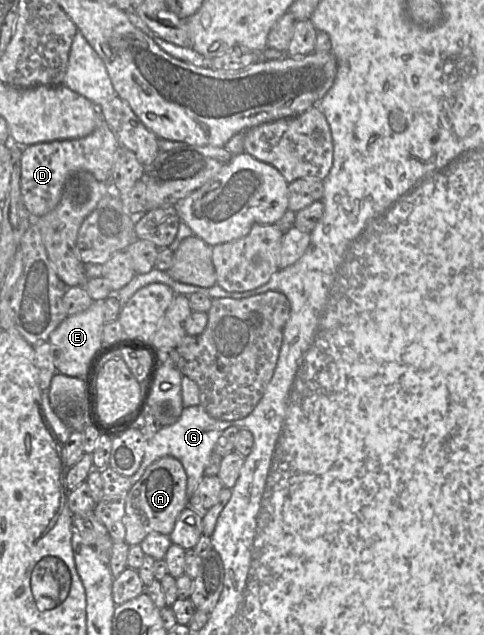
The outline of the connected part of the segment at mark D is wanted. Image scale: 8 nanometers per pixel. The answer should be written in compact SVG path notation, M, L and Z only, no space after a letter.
M100 116L99 125L89 135L68 140L54 140L23 147L21 157L21 192L26 208L33 217L52 211L60 202L66 181L79 171L90 172L98 181L111 182L115 154L120 144Z

